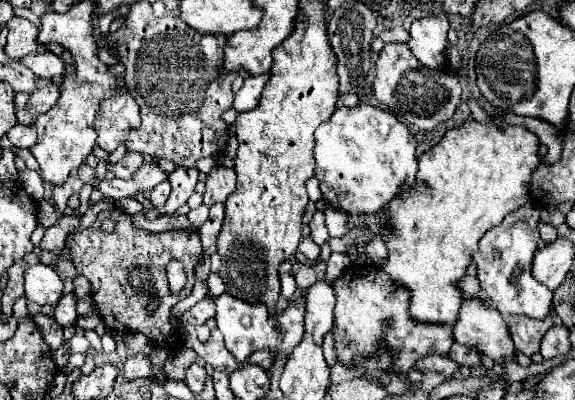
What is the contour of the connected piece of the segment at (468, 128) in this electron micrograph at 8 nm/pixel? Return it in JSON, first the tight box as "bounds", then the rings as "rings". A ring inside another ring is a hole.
{"bounds":[382,121,540,325],"rings":[[[464,121],[460,127],[446,131],[440,143],[418,159],[420,169],[416,187],[408,187],[402,197],[396,197],[388,205],[392,229],[386,231],[386,247],[390,257],[382,265],[382,271],[390,273],[394,281],[400,281],[410,289],[410,311],[414,319],[446,325],[452,325],[458,319],[462,293],[458,291],[456,281],[466,275],[466,267],[472,261],[472,251],[476,251],[482,235],[500,225],[508,213],[528,203],[530,175],[540,165],[538,147],[538,137],[522,125],[504,127],[496,123]]]}

